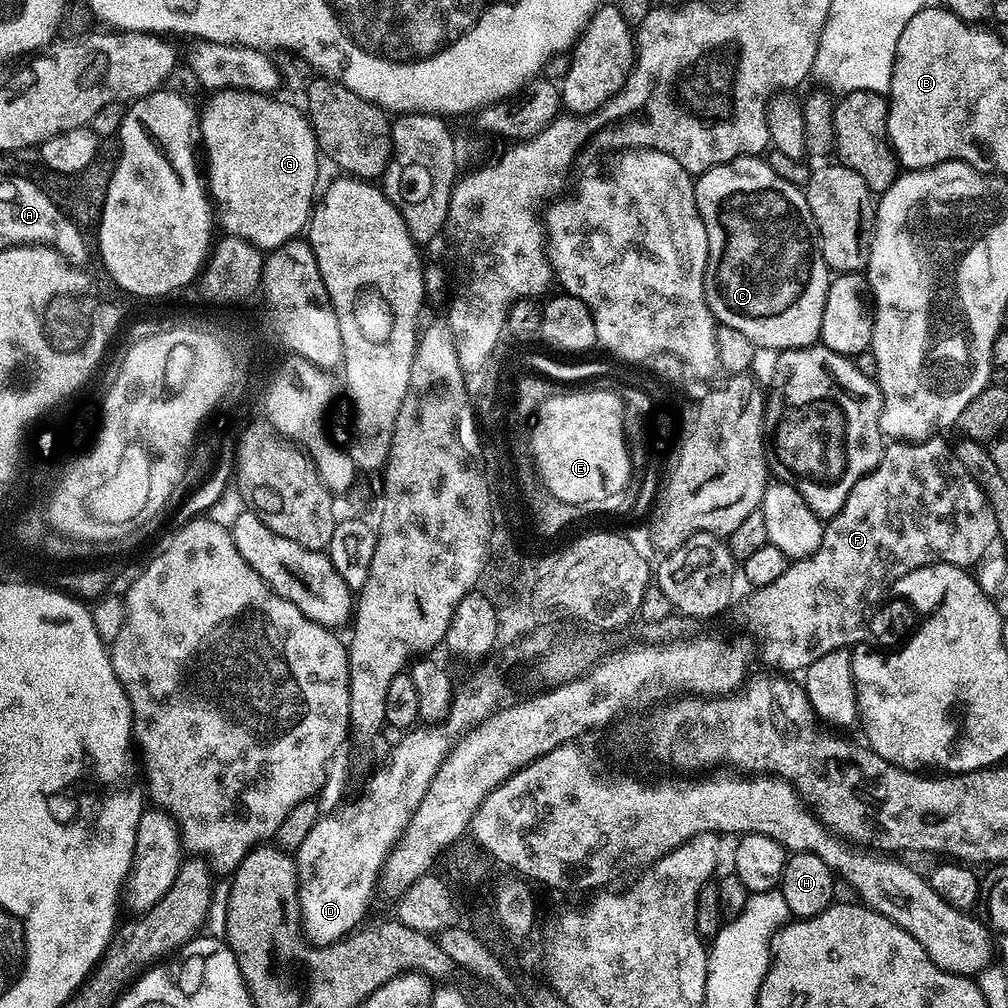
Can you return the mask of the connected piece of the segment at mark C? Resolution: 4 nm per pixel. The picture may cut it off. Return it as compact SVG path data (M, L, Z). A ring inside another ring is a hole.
M736 156L730 162L714 166L710 170L699 173L694 180L696 186L696 205L698 214L706 226L706 242L708 243L708 265L704 275L706 302L712 311L717 325L733 327L741 334L746 334L756 347L772 347L777 350L786 348L808 348L817 343L822 326L822 310L826 310L826 294L830 283L830 270L818 250L814 250L816 239L816 223L812 220L810 206L804 197L803 187L786 182L786 178L778 178L774 170L770 170L767 159L760 156Z

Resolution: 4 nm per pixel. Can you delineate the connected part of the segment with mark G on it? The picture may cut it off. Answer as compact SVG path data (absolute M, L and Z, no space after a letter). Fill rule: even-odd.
M226 88L220 91L213 91L208 97L210 97L208 105L205 106L204 112L202 108L202 111L199 113L199 139L202 141L202 146L204 144L205 154L208 155L206 188L210 193L211 199L215 201L214 208L218 213L219 227L229 236L246 238L255 248L261 250L280 248L287 240L297 239L308 227L308 217L312 214L314 197L317 195L316 179L320 176L320 164L322 165L320 147L316 144L316 135L312 132L312 123L308 121L307 115L301 109L299 112L294 105L287 104L284 100L274 100L278 98L242 89Z

